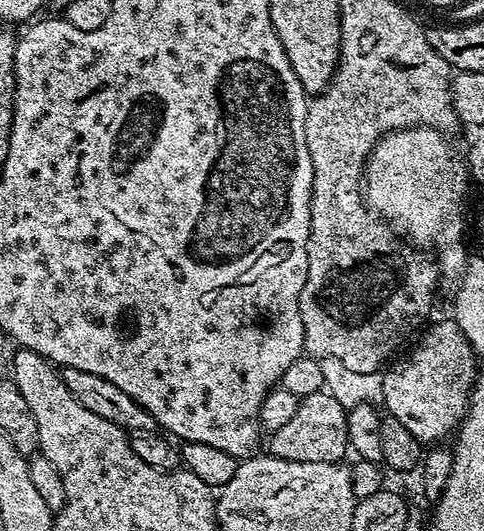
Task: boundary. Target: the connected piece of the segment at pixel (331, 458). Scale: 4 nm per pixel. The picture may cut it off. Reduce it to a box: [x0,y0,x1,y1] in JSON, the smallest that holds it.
[267,390,350,464]

